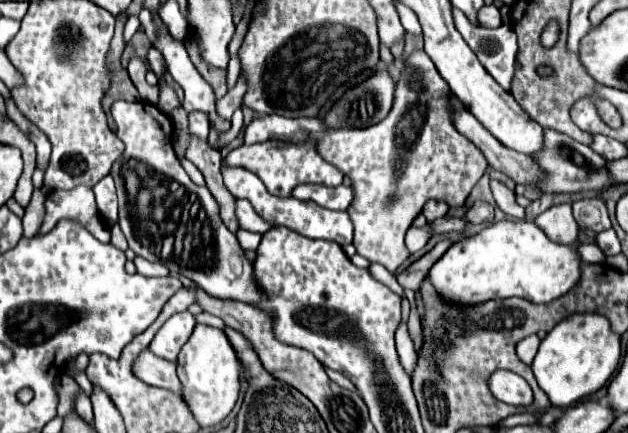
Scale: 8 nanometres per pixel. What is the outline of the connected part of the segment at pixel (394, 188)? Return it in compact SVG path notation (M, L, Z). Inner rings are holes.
M414 50L404 60L394 106L380 124L364 130L326 130L320 118L284 118L272 114L254 118L246 126L244 144L272 138L290 142L316 140L318 154L352 182L354 198L346 212L354 224L354 246L358 254L396 274L400 264L410 256L404 234L410 222L422 212L422 206L430 198L444 198L450 206L464 204L488 166L480 148L472 146L452 126L452 118L448 118L448 94L452 94L450 86L440 78L428 54Z

